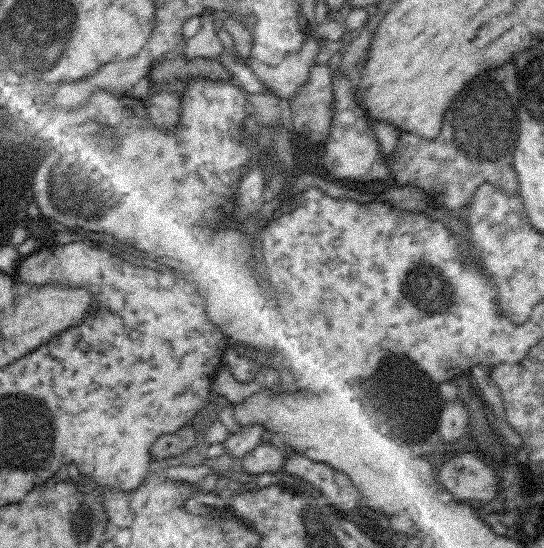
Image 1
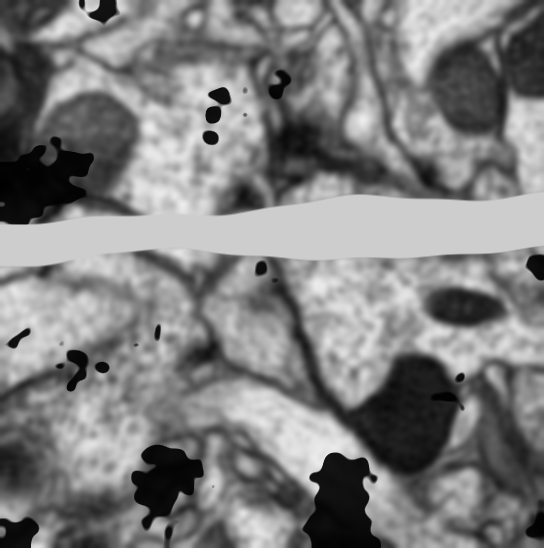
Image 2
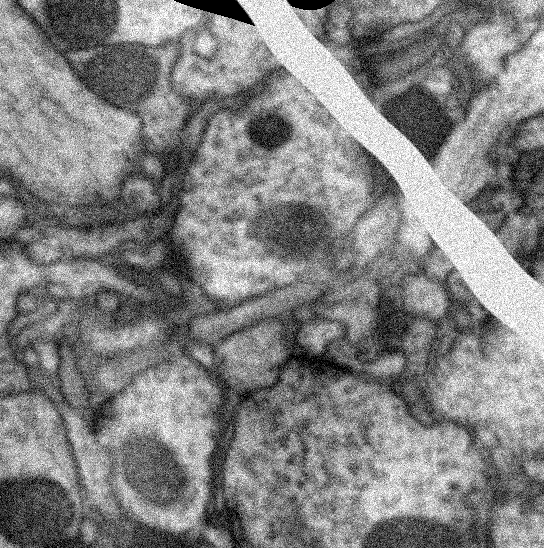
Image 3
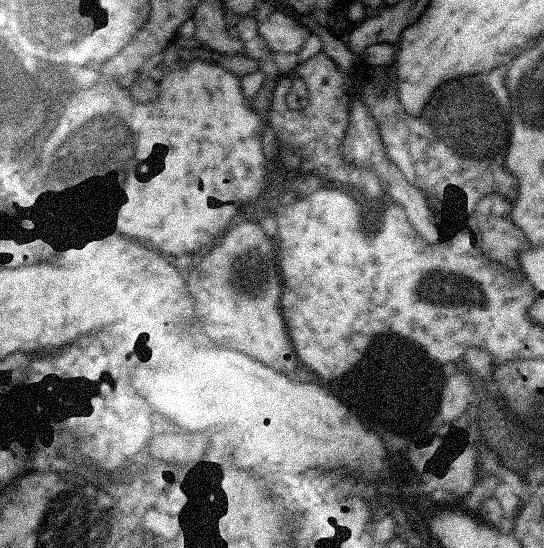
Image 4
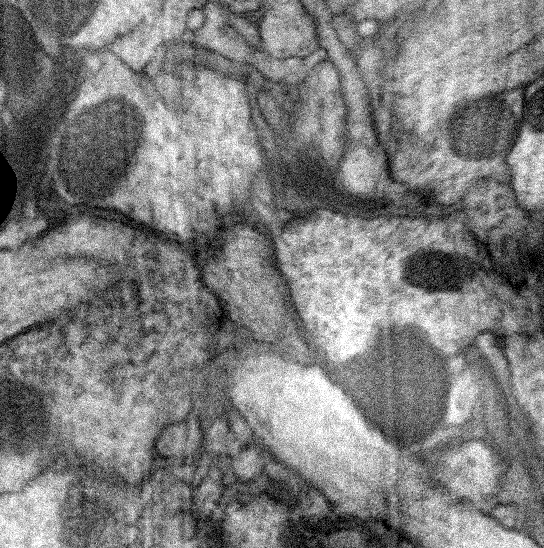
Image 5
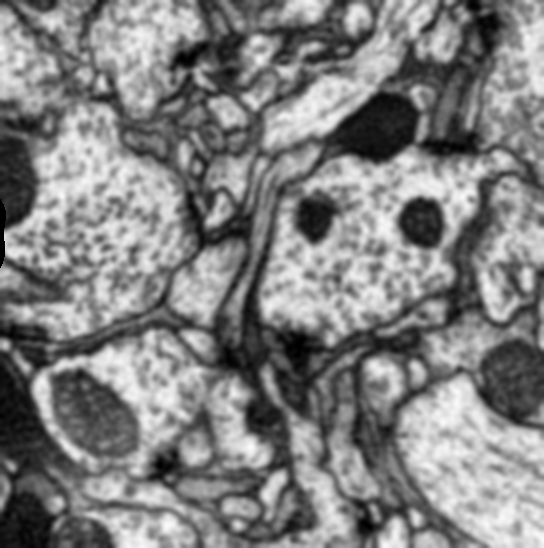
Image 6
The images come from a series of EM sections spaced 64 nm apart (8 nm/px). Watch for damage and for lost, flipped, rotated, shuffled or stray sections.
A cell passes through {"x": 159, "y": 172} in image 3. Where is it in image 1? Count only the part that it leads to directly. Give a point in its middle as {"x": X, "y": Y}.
{"x": 388, "y": 138}

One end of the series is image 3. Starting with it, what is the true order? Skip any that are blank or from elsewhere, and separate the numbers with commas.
3, 6, 1, 5, 2, 4

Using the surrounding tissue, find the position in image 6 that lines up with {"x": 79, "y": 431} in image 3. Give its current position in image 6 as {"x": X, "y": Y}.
{"x": 149, "y": 493}

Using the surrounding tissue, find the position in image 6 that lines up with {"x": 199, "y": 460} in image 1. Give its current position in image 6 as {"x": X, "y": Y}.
{"x": 169, "y": 117}

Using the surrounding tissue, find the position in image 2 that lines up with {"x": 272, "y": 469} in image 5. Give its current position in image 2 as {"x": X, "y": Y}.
{"x": 279, "y": 477}

